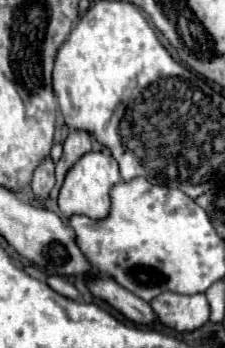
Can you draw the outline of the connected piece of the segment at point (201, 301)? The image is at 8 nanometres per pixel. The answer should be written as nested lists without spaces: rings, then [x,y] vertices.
[[[161,292],[151,300],[151,308],[165,326],[177,332],[197,330],[209,320],[209,302],[205,294],[183,296],[175,292]]]

